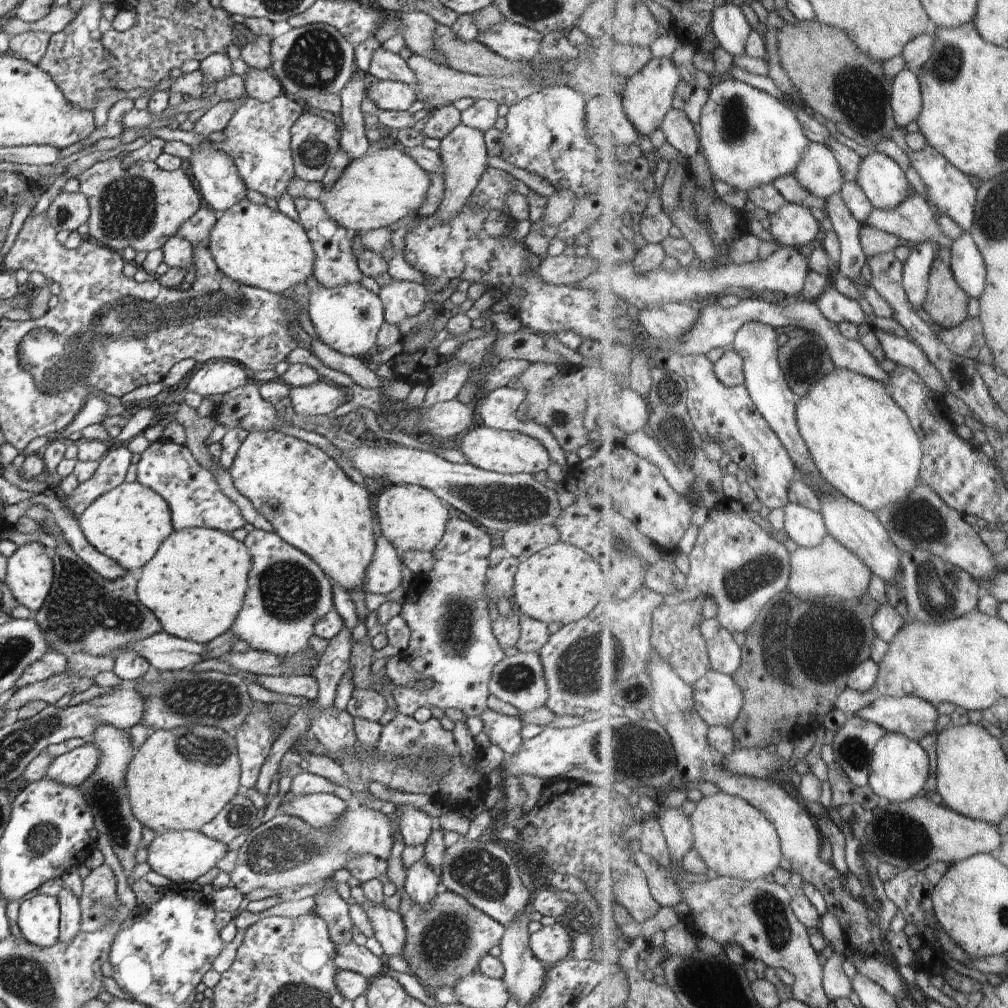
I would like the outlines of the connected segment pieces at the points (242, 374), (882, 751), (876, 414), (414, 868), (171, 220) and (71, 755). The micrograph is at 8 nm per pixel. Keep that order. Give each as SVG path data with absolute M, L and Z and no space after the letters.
M217 361L194 371L186 388L198 393L200 398L225 395L252 382L251 376L242 365L233 361Z
M902 733L886 734L874 750L870 786L892 803L911 801L928 786L928 780L932 776L933 757L935 756L922 746L921 741L912 740L912 737Z
M836 366L826 378L812 386L808 395L798 402L798 424L805 436L816 466L824 476L856 502L870 510L879 511L888 504L908 500L920 486L926 449L912 417L888 392L886 383L864 372Z
M423 859L406 868L404 890L410 896L410 900L414 900L414 904L418 906L430 904L440 889L437 870L426 866Z
M120 154L120 157L95 163L77 179L79 191L89 202L88 236L120 252L124 248L134 248L136 252L149 253L162 248L203 204L186 166L166 171L154 161L142 160L126 166Z
M86 740L84 746L78 746L55 757L46 772L46 777L68 786L79 786L88 776L92 776L96 764L100 762L100 755L98 746Z

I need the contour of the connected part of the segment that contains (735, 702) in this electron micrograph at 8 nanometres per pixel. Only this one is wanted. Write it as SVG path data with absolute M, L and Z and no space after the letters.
M712 669L696 684L698 712L714 726L730 726L743 716L747 708L746 690L734 675Z

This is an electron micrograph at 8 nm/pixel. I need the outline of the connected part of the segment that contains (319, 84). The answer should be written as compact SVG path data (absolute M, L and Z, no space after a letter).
M312 23L292 27L271 39L270 71L278 79L280 89L301 103L320 94L340 94L355 73L353 49L354 46L329 24Z

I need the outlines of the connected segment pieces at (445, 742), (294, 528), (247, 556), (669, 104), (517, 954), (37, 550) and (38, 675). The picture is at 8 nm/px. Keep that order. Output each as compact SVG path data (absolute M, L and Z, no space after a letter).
M399 713L388 724L383 725L383 730L380 732L380 740L378 740L377 748L380 752L390 754L393 757L401 760L412 759L424 747L443 751L448 757L456 756L459 754L458 747L452 736L452 731L446 731L442 728L440 721L432 717L426 722L418 722L413 716L408 716Z
M249 432L228 471L236 490L250 500L284 542L308 555L342 588L364 591L364 574L376 550L369 492L350 480L334 459L315 445L282 432Z
M208 527L174 531L137 572L136 592L168 634L206 645L234 624L248 590L252 556L244 542Z
M655 58L642 72L634 75L624 90L626 112L643 136L654 134L662 129L668 114L675 109L675 98L683 82L678 67L667 58Z
M528 910L522 913L522 916L518 916L516 920L512 920L505 928L504 936L502 936L500 960L502 960L503 967L505 968L504 976L501 978L503 983L506 984L509 996L515 999L522 1007L528 1006L530 1002L534 1002L544 986L544 977L548 967L544 966L540 960L537 960L529 946L528 924L530 924L530 918L528 918Z
M38 541L27 542L7 560L4 583L18 604L26 606L32 615L36 614L47 600L52 586L52 550Z
M51 651L44 654L40 660L32 662L26 670L22 673L22 676L16 680L12 692L24 688L24 686L30 686L30 684L36 684L36 682L42 682L47 678L50 678L56 674L62 674L64 670L67 670L67 657L62 654Z

